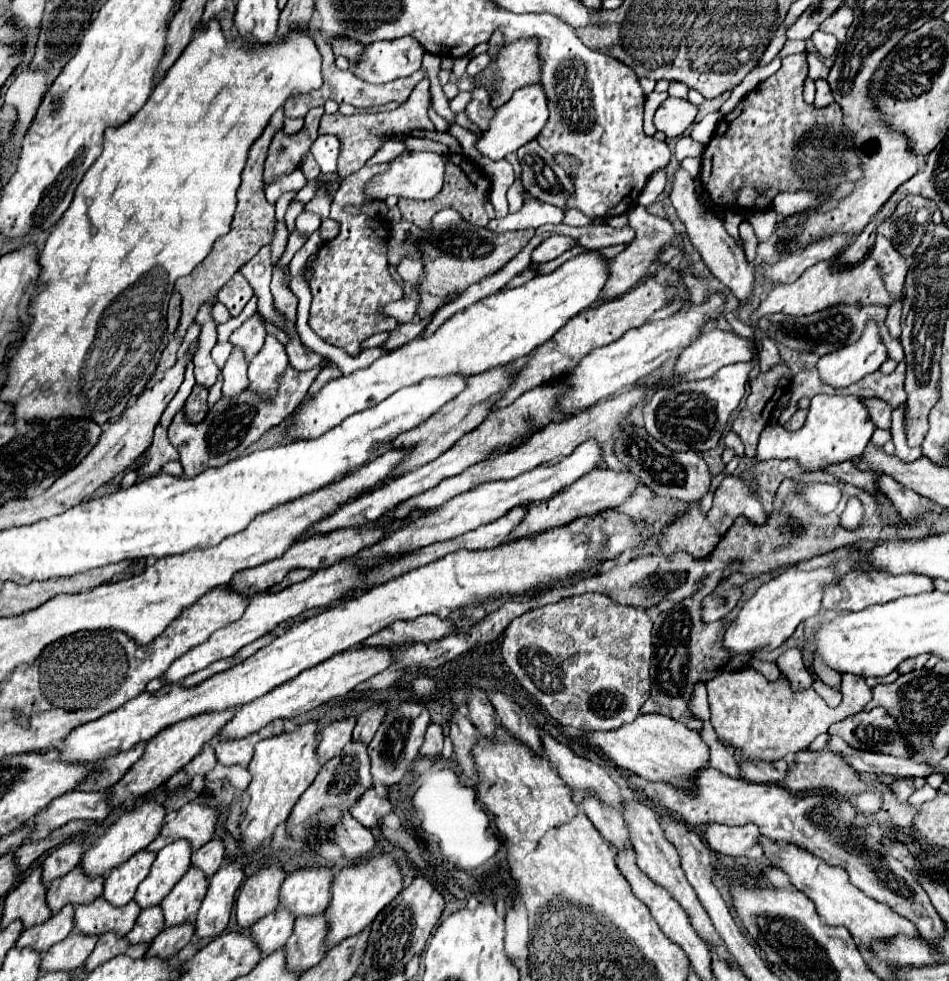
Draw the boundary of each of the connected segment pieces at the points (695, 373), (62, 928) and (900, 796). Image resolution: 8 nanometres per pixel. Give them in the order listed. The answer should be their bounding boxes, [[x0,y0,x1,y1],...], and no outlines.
[[675,331,755,379],[15,905,73,953],[889,778,924,801]]

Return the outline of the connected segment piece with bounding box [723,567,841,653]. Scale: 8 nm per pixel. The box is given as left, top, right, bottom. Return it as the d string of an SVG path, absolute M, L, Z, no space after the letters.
M819 567L813 571L785 569L781 575L773 577L757 589L757 593L743 605L737 619L729 625L725 633L725 647L733 653L753 653L753 651L773 651L787 637L793 635L799 623L815 617L821 609L821 599L827 587L839 583L841 575L833 567Z

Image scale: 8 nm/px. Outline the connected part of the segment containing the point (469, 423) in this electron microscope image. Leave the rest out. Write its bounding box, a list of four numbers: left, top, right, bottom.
[393,363,519,471]

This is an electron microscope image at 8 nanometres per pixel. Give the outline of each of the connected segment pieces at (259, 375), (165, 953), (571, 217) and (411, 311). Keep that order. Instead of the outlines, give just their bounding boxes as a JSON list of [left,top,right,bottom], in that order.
[[249,335,289,399],[145,923,193,959],[565,209,597,227],[385,293,419,323]]

